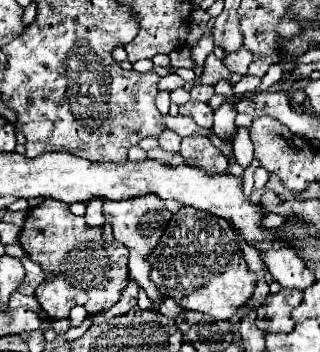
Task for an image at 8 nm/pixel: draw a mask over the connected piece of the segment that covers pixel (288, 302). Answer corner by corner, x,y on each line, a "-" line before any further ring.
280,290
274,296
268,296
264,304
256,310
258,320
256,326
264,332
292,332
294,322
290,318
290,312
300,304
302,290

